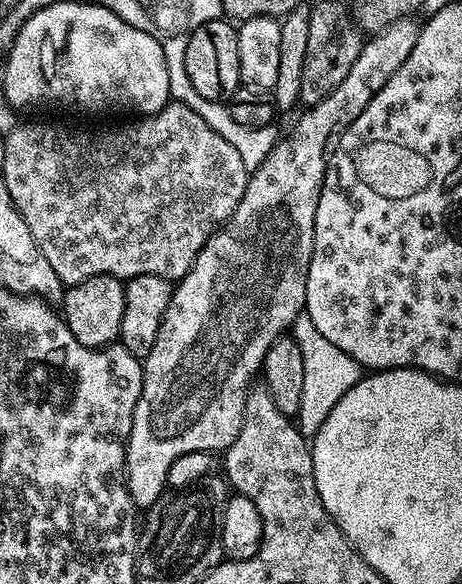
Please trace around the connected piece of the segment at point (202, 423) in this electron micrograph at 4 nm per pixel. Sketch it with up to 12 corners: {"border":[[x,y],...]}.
{"border":[[362,45],[174,285],[125,448],[134,507],[224,452],[305,308],[341,133],[411,56]]}

